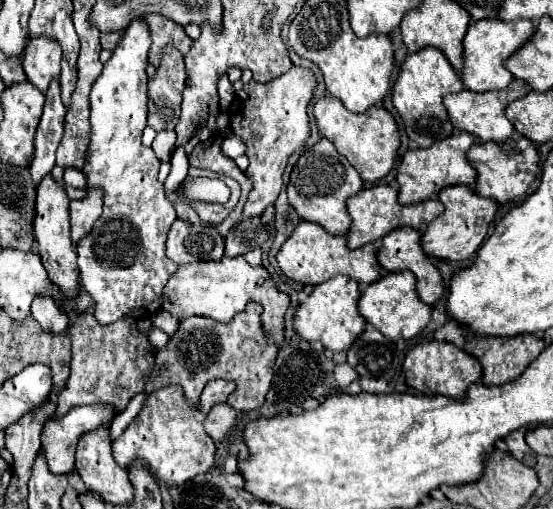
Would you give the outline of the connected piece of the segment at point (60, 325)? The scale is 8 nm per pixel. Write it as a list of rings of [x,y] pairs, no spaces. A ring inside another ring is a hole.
[[[38,297],[32,303],[32,317],[40,323],[40,327],[44,331],[56,331],[56,333],[66,333],[68,325],[70,325],[70,317],[66,313],[62,313],[54,299],[50,297]]]

